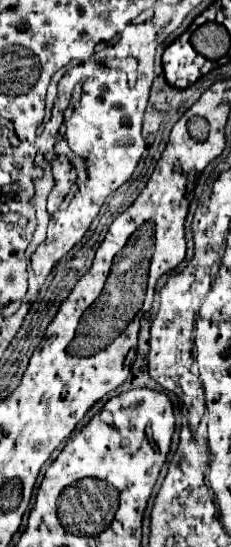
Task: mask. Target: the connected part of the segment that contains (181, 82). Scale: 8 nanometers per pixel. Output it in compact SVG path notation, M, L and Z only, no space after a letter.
M191 25L163 54L165 78L175 88L187 88L213 70L213 62L197 54L191 45L190 38L194 30Z

